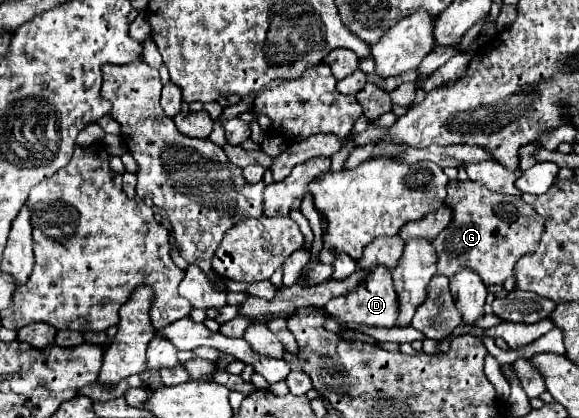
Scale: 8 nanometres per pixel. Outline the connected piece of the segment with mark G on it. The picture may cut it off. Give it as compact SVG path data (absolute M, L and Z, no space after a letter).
M451 180L445 204L453 208L451 224L433 240L439 254L437 274L453 276L459 268L473 268L485 284L503 284L521 256L533 252L545 230L543 218L521 198L489 192L479 182Z

